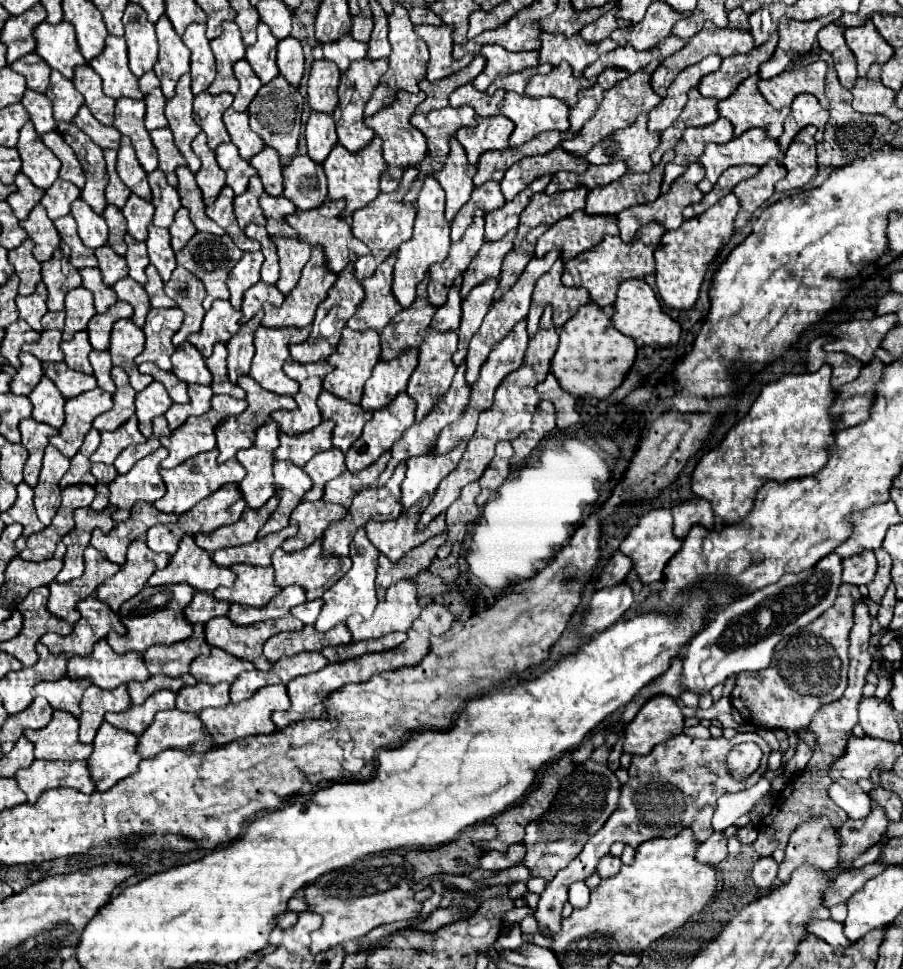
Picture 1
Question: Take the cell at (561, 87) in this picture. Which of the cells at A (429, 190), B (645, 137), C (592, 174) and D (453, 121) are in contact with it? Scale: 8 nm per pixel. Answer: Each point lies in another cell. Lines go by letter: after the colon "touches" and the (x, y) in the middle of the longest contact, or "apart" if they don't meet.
A: apart
B: apart
C: apart
D: apart

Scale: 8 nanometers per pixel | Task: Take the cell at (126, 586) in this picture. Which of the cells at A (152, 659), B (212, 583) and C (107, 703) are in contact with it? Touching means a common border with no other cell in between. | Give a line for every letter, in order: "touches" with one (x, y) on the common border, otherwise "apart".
A: apart
B: touches (159, 569)
C: apart

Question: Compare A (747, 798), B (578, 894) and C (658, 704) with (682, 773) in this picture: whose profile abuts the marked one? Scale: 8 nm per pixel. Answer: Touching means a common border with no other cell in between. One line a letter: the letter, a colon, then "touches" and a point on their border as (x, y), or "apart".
A: touches (722, 795)
B: touches (569, 885)
C: touches (656, 744)

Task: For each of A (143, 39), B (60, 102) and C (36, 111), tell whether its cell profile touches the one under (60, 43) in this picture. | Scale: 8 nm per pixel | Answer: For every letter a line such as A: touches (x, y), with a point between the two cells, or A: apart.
A: apart
B: touches (62, 74)
C: apart

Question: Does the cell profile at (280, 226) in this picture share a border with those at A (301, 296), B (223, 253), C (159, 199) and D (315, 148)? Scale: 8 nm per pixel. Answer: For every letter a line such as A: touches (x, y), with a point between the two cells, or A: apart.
A: apart
B: apart
C: apart
D: apart

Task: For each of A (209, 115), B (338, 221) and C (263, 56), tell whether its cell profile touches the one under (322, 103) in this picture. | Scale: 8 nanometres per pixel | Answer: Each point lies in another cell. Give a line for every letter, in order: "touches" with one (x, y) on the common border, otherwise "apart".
A: apart
B: apart
C: apart

